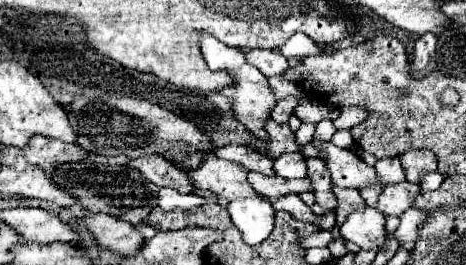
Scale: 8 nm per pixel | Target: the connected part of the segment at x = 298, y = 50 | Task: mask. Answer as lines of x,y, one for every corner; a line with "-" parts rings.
294,34
282,48
278,48
278,52
286,58
290,56
310,56
310,54
330,54
330,52
336,52
336,48
320,48
312,38
308,38
306,34

